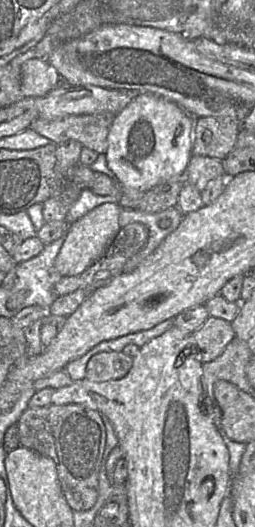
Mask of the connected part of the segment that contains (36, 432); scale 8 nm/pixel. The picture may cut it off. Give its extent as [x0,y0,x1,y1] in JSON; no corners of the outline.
[17,404,106,511]

